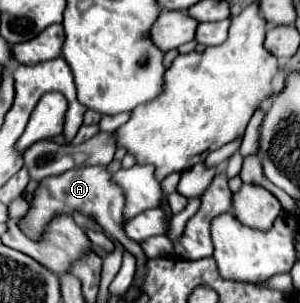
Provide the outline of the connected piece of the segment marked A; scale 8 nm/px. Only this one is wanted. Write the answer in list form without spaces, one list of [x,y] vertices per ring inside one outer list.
[[[84,167],[84,169],[68,169],[60,175],[52,175],[46,177],[38,183],[34,197],[30,201],[30,209],[28,213],[22,217],[22,221],[18,223],[20,229],[30,237],[30,239],[42,239],[48,223],[58,217],[58,215],[68,215],[72,217],[74,213],[82,213],[86,217],[92,217],[102,229],[106,229],[108,235],[112,235],[114,239],[118,239],[126,249],[130,249],[130,253],[136,255],[138,263],[144,265],[146,255],[142,253],[140,245],[130,241],[122,229],[122,211],[124,211],[124,191],[116,185],[116,181],[112,181],[112,173],[106,167]]]

